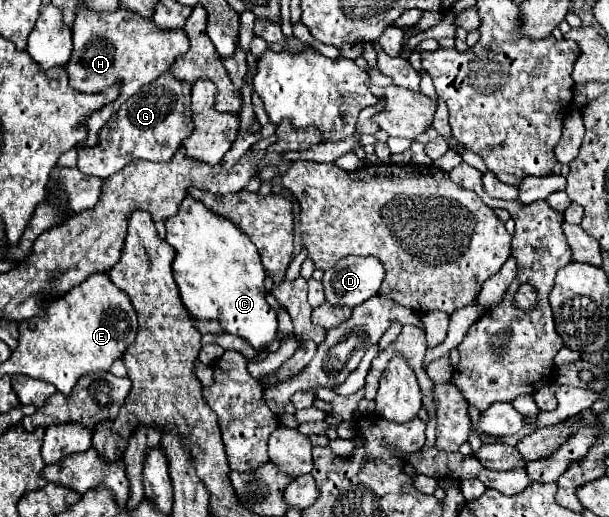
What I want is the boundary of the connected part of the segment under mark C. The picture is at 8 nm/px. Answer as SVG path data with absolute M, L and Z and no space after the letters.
M186 197L178 213L164 225L166 241L176 249L174 281L190 315L218 321L224 331L246 339L256 353L268 349L278 339L278 321L276 311L266 303L266 273L254 243L234 223L214 215L192 197Z

